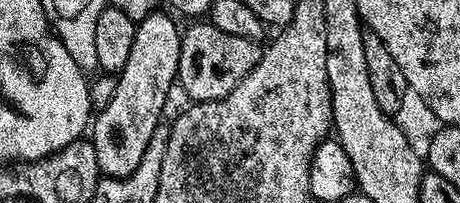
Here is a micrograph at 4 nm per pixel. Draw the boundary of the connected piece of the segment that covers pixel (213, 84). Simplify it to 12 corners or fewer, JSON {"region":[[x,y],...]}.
{"region":[[196,20],[181,33],[178,86],[226,96],[258,64],[257,39]]}

